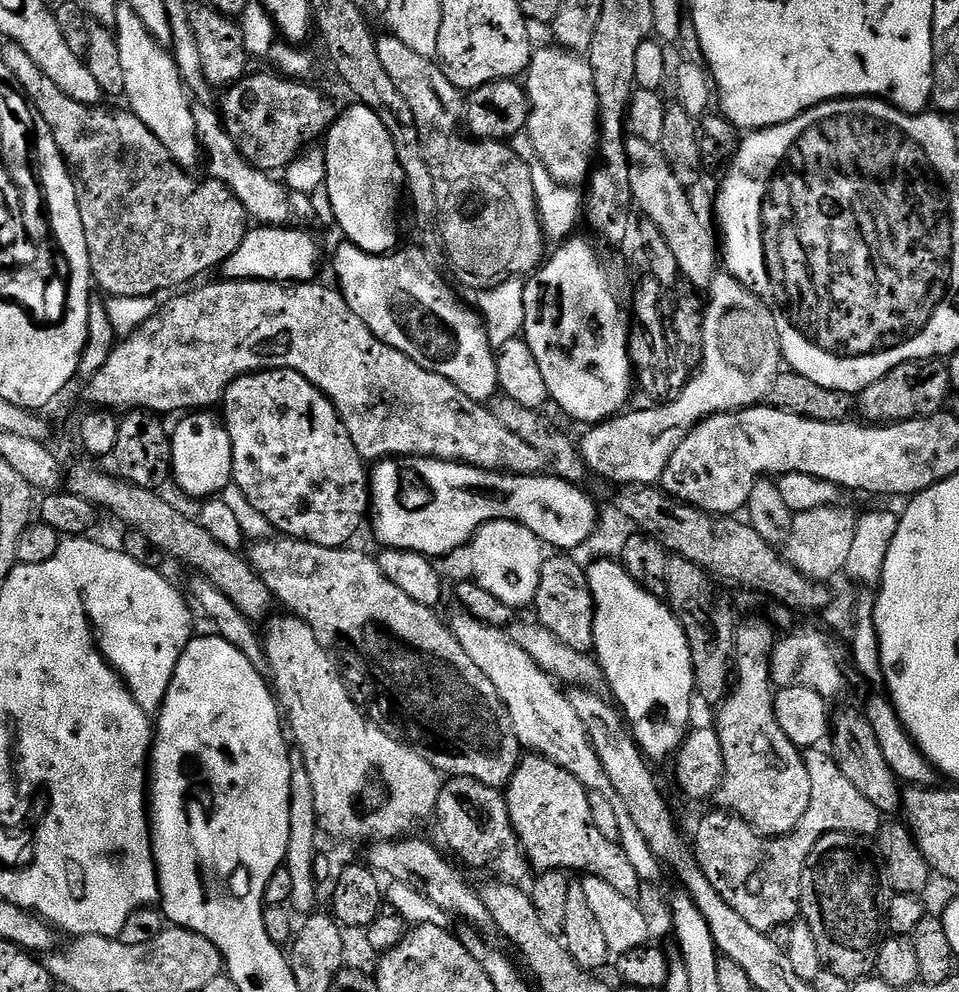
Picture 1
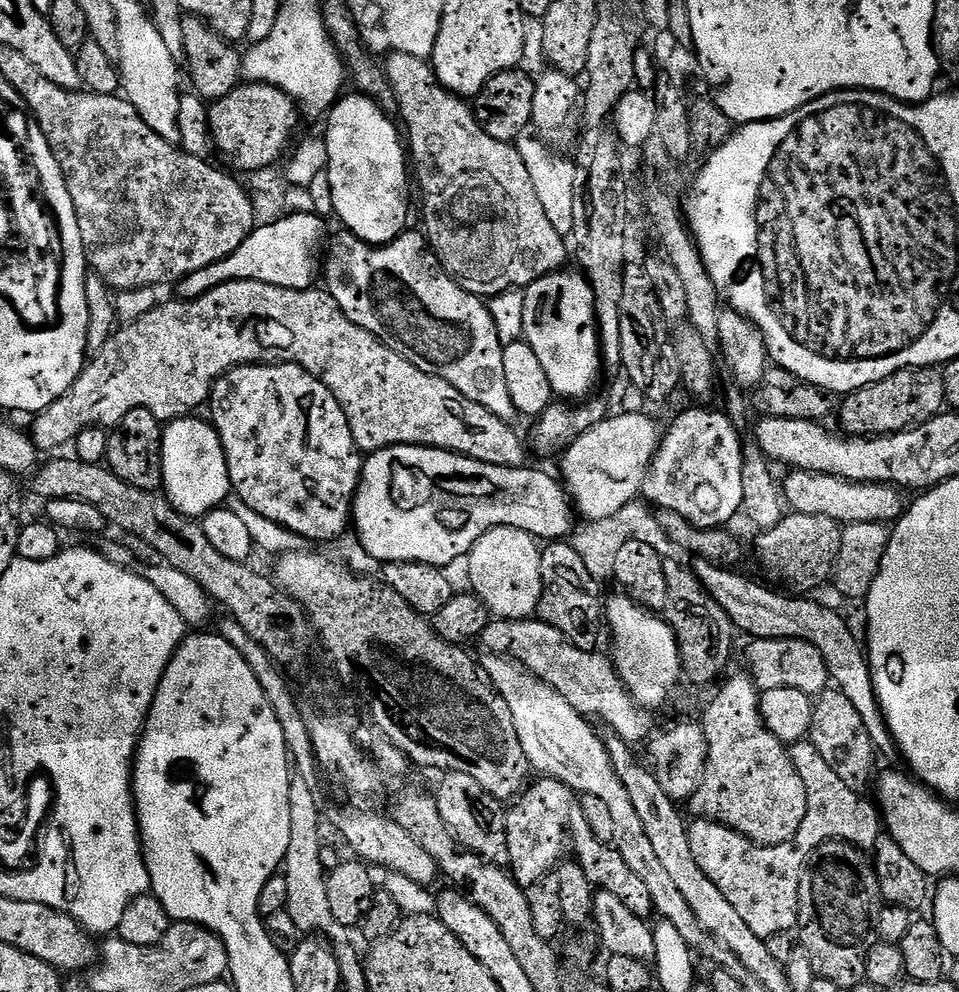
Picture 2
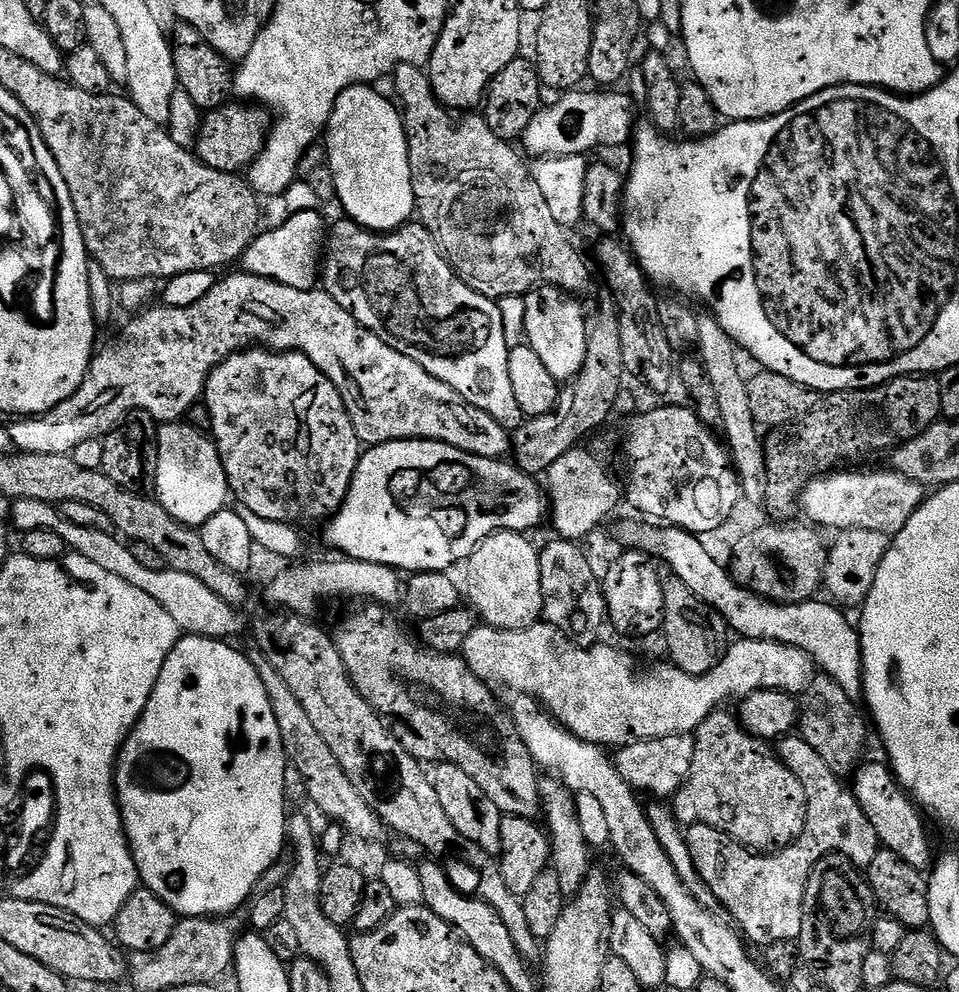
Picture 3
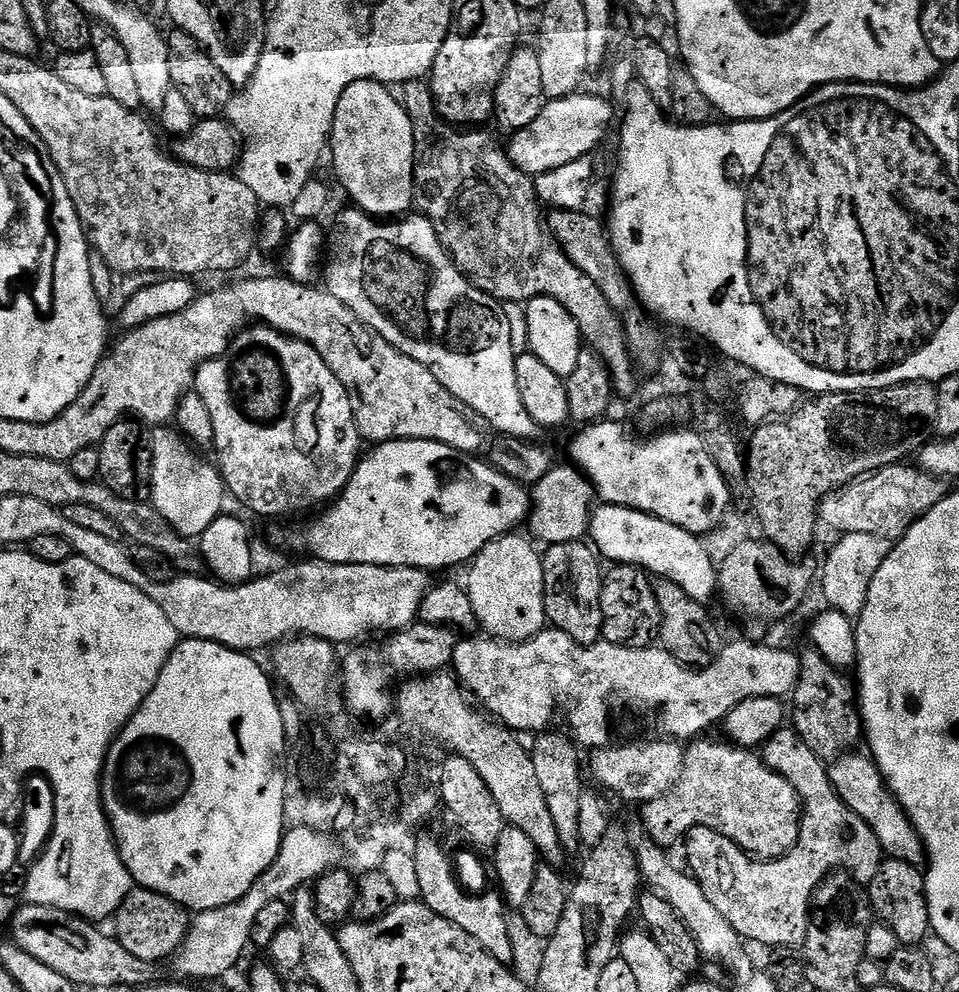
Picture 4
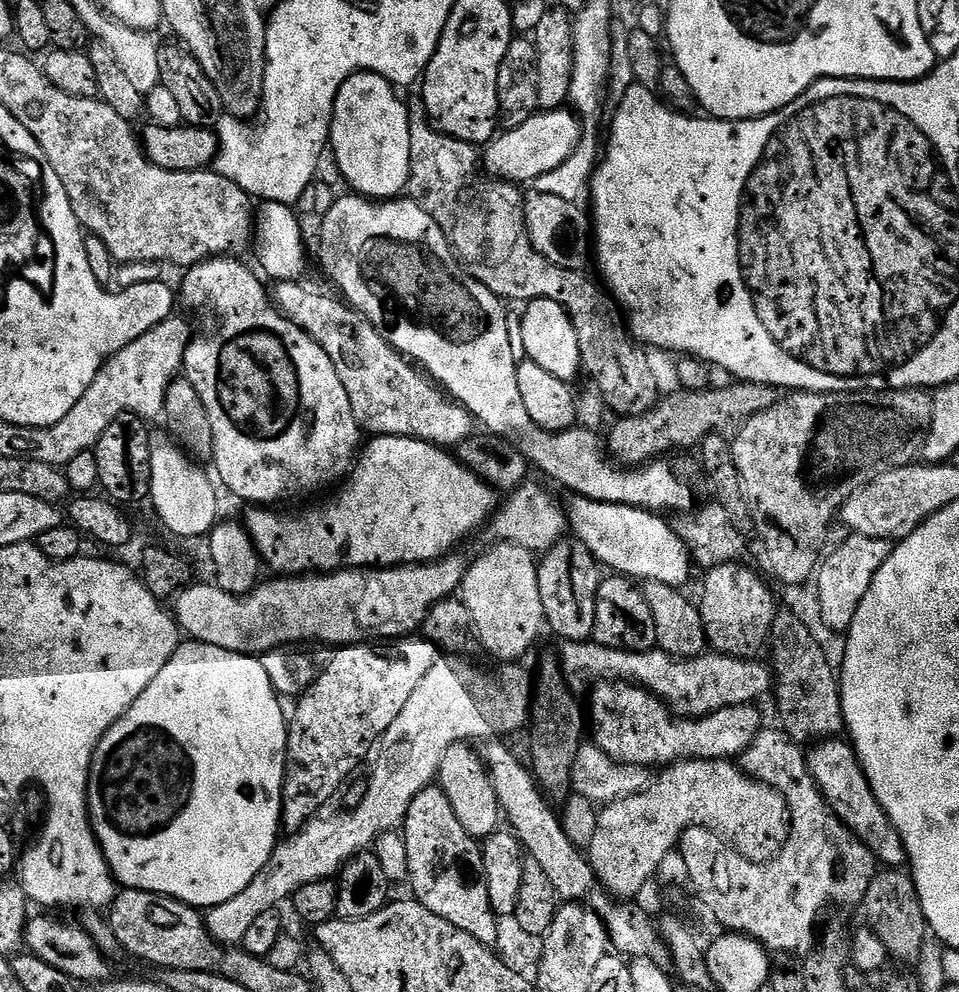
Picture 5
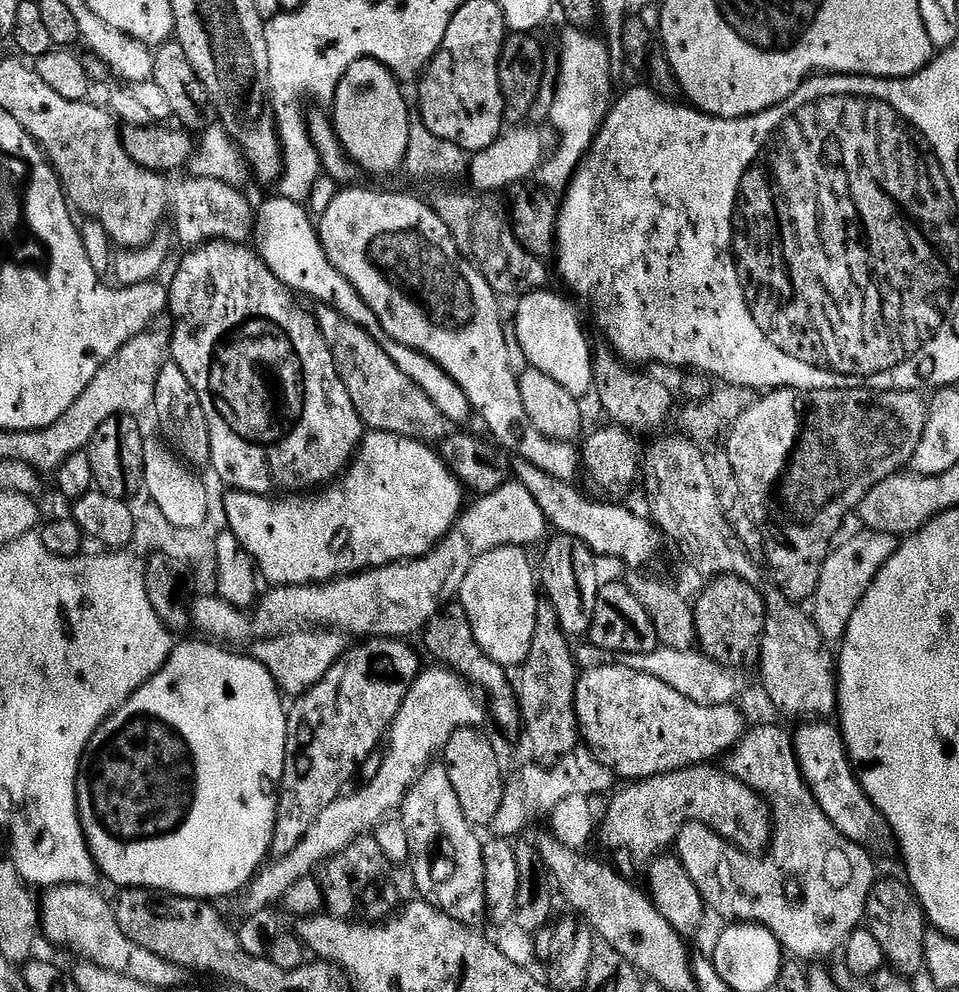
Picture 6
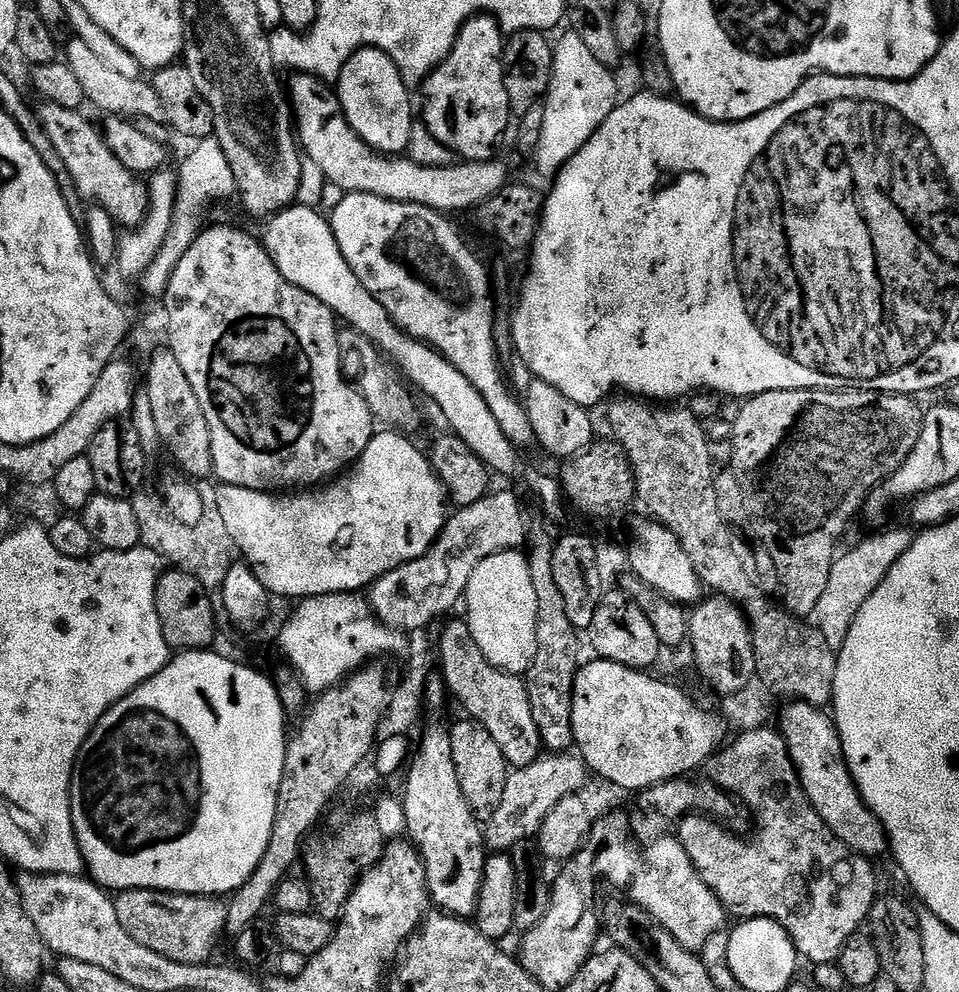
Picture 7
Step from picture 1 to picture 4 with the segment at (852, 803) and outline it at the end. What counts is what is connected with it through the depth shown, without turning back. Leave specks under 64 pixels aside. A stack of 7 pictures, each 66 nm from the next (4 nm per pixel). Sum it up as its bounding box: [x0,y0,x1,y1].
[683,726,886,950]

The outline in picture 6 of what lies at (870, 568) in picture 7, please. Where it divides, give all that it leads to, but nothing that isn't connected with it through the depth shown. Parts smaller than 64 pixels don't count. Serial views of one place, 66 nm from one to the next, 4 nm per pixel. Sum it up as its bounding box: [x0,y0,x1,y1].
[810,530,898,641]

